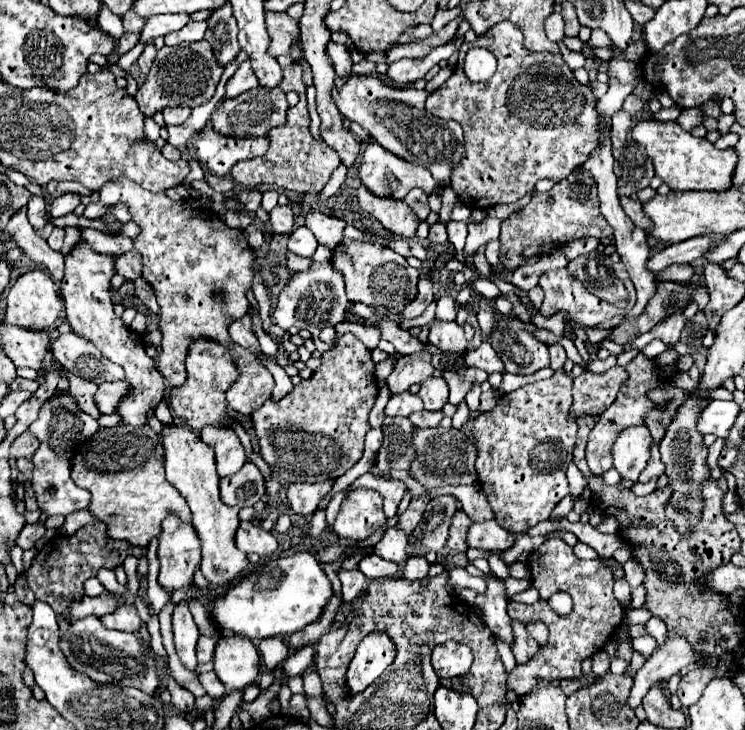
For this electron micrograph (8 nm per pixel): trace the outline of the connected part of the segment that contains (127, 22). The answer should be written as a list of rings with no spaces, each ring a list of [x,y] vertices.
[[[130,10],[122,16],[122,24],[124,24],[124,32],[140,32],[146,24],[146,18],[142,18],[134,10]]]

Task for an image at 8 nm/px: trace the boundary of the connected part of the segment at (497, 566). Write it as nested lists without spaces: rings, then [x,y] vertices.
[[[490,556],[490,570],[498,576],[498,578],[508,578],[510,574],[508,574],[508,564],[506,562],[502,562],[498,556]]]

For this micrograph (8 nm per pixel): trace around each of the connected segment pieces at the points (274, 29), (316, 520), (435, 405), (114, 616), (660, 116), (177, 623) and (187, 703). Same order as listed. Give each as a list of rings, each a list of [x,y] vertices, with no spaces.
[[[266,12],[266,28],[270,34],[272,56],[282,56],[290,52],[290,46],[298,40],[298,22],[292,20],[286,12]]]
[[[318,510],[314,516],[312,516],[312,520],[310,520],[310,530],[307,531],[307,535],[311,537],[318,537],[324,529],[326,528],[326,516],[325,510]]]
[[[428,378],[420,384],[418,396],[424,402],[424,410],[442,410],[442,406],[448,402],[448,384],[444,378]]]
[[[122,606],[116,612],[102,616],[100,620],[106,626],[114,626],[116,630],[122,630],[122,632],[138,632],[142,628],[142,620],[134,606]]]
[[[674,105],[670,108],[663,108],[656,114],[650,114],[650,120],[658,120],[658,122],[676,121],[681,110]]]
[[[178,602],[172,614],[172,632],[174,632],[174,644],[176,644],[176,652],[182,660],[182,664],[188,670],[194,670],[198,666],[196,660],[196,640],[200,636],[198,626],[188,610],[186,602]]]
[[[168,676],[168,690],[172,694],[172,704],[180,712],[188,712],[188,710],[194,708],[194,696],[192,696],[192,692],[188,692],[184,686],[180,686],[172,676]]]

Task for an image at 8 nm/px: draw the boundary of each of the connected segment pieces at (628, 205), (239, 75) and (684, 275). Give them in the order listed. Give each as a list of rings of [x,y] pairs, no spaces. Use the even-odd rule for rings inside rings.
[[[622,198],[622,208],[624,208],[626,216],[628,216],[636,226],[642,226],[644,232],[648,234],[648,230],[650,230],[650,220],[646,220],[646,214],[642,212],[642,204],[640,204],[640,202],[632,202],[630,198]]]
[[[250,60],[242,62],[238,66],[238,70],[234,72],[234,76],[228,80],[226,84],[226,98],[234,98],[242,92],[248,92],[252,88],[258,86],[258,78],[254,76],[254,70],[250,68]]]
[[[674,264],[666,268],[664,272],[658,272],[658,280],[670,280],[670,282],[688,282],[694,276],[694,268],[690,264]]]

